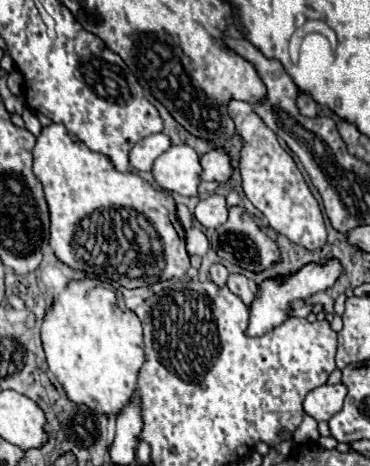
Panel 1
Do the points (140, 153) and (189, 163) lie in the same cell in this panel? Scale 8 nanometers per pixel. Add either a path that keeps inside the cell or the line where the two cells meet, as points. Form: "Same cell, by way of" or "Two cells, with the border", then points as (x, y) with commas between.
Two cells, with the border (149, 174), (152, 170), (152, 165), (154, 164), (154, 161), (160, 155), (162, 155), (164, 151), (167, 151), (171, 146)

